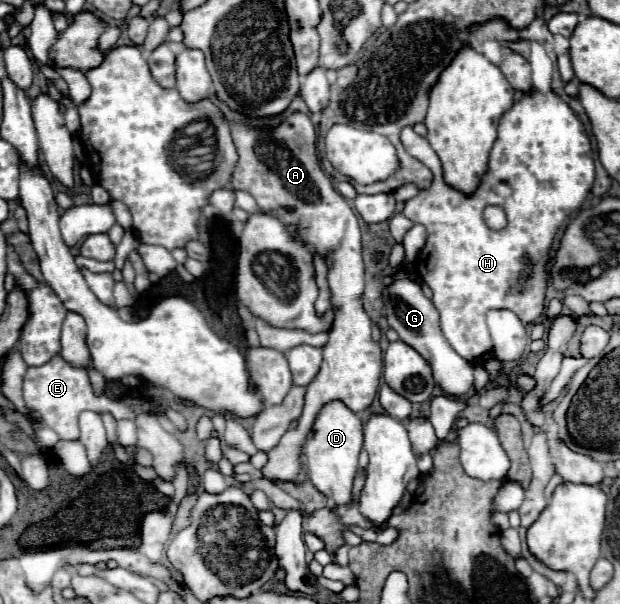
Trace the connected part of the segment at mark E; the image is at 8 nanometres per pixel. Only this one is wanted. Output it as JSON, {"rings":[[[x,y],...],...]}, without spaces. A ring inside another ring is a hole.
{"rings":[[[58,354],[42,366],[28,368],[26,378],[24,378],[24,402],[26,402],[26,408],[32,412],[38,412],[42,424],[52,428],[62,440],[78,440],[80,438],[78,416],[84,410],[110,412],[116,420],[120,420],[120,418],[134,420],[136,418],[134,406],[128,400],[120,402],[120,400],[110,400],[108,396],[96,396],[90,386],[90,380],[88,380],[88,370],[70,366]]]}

